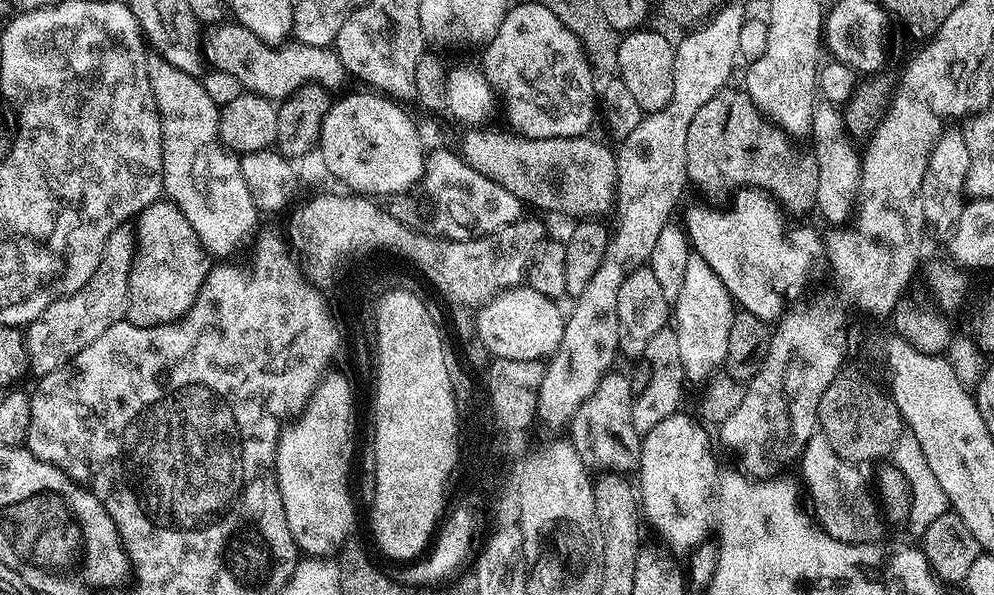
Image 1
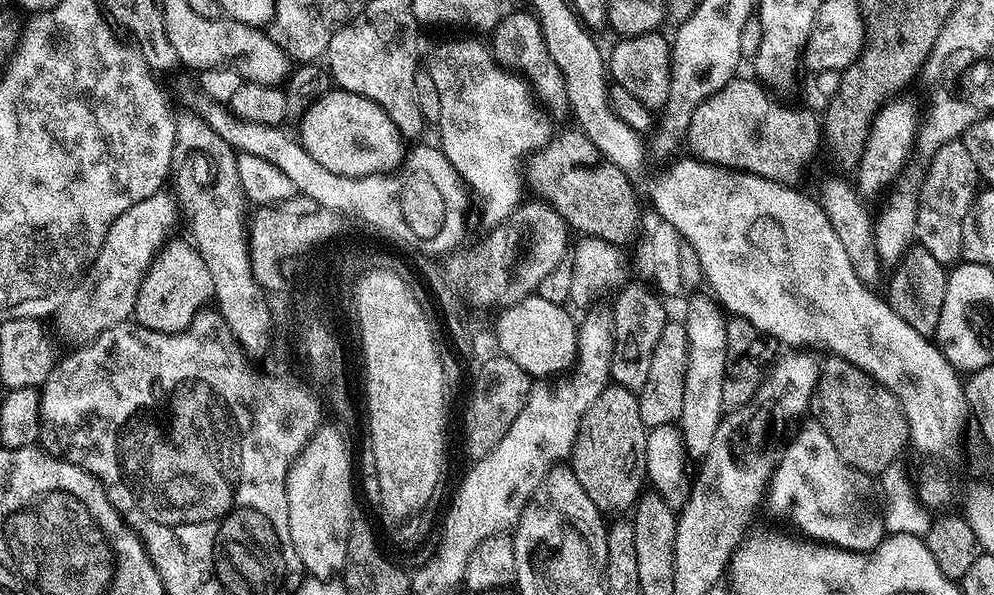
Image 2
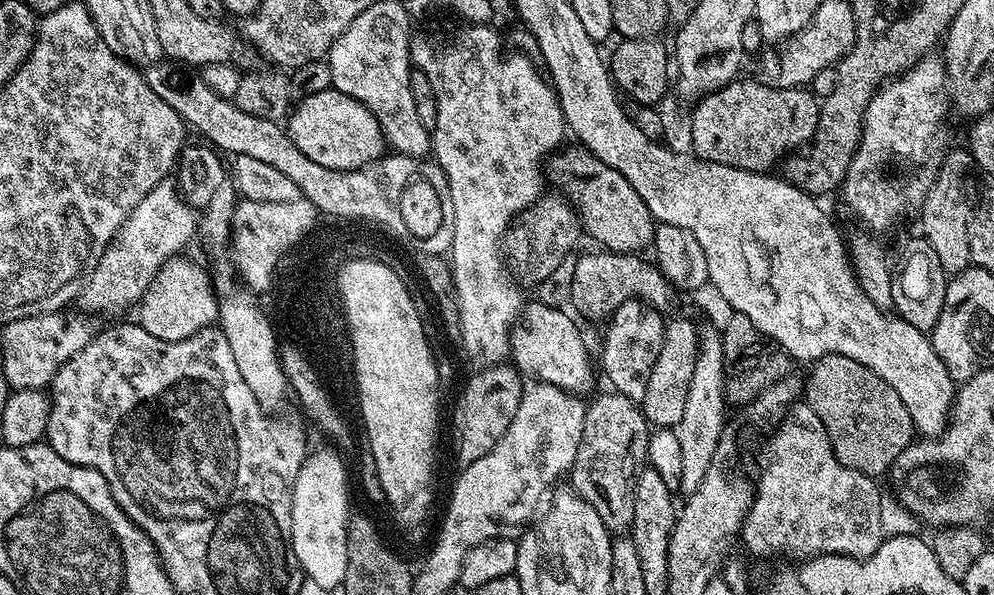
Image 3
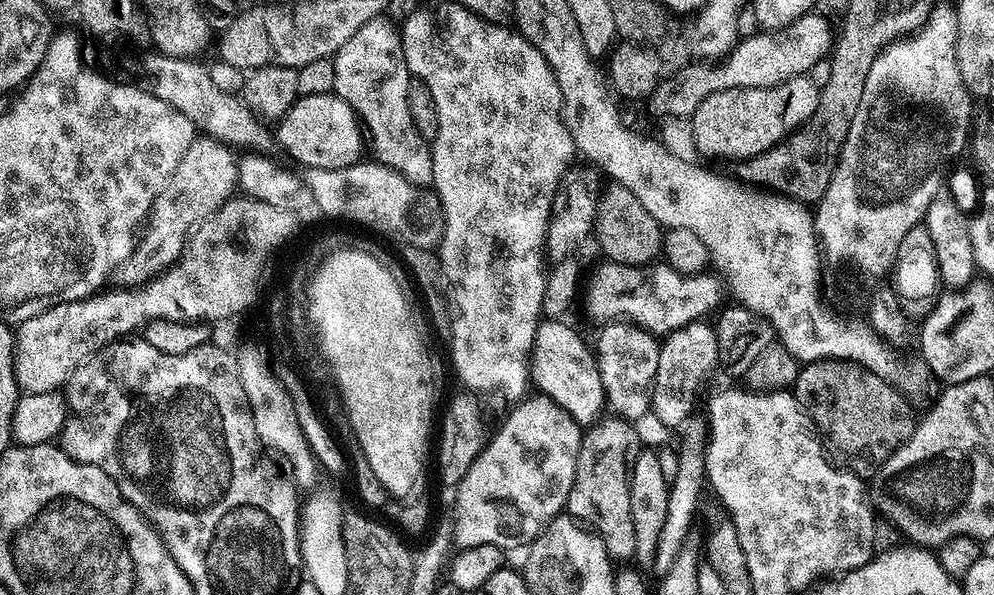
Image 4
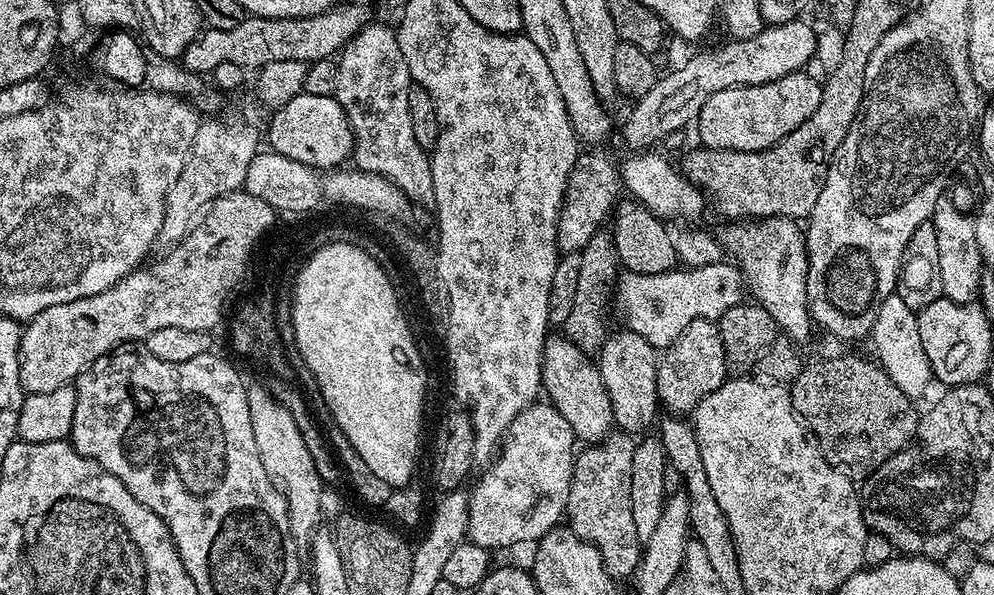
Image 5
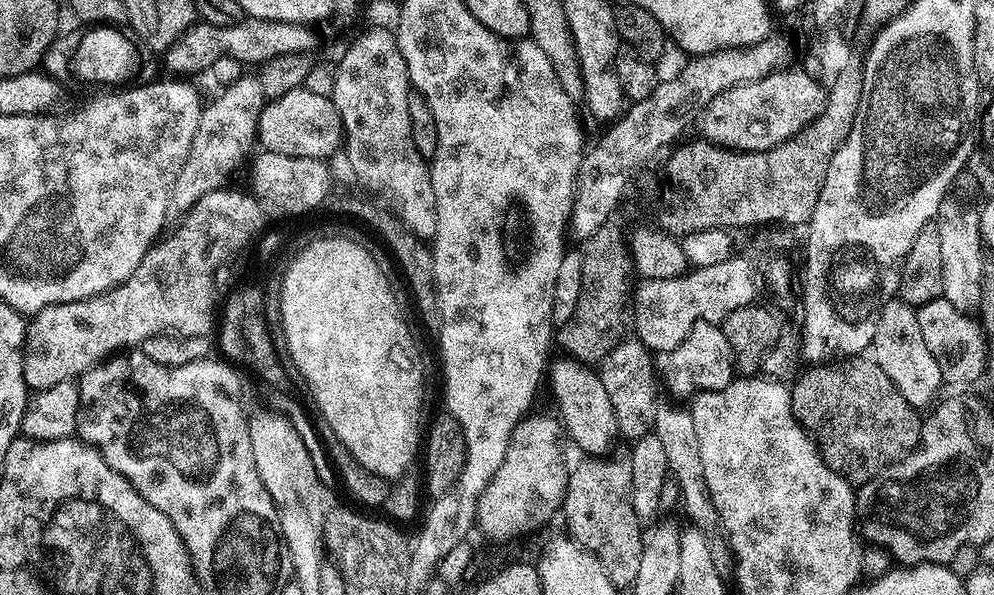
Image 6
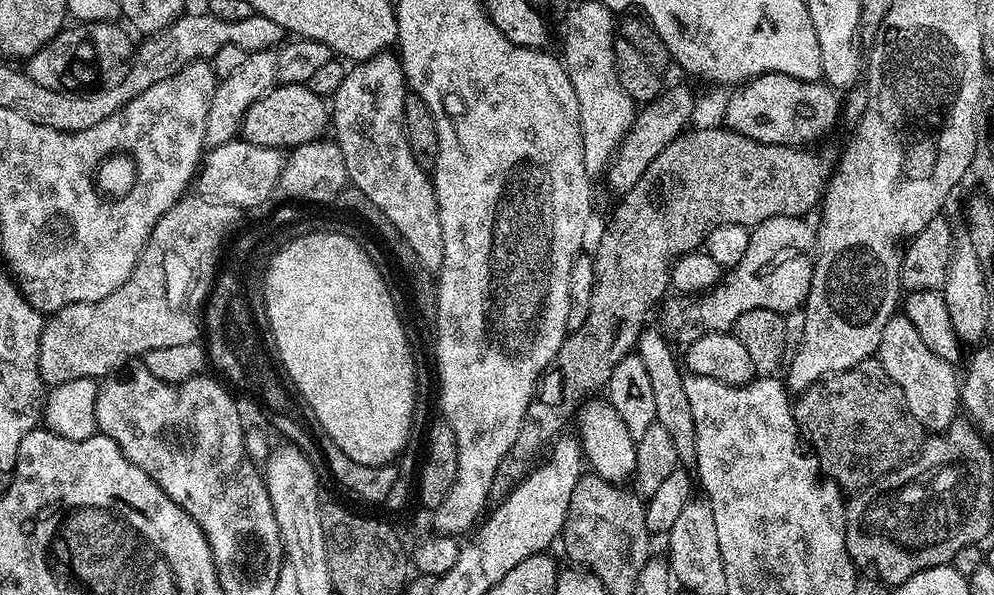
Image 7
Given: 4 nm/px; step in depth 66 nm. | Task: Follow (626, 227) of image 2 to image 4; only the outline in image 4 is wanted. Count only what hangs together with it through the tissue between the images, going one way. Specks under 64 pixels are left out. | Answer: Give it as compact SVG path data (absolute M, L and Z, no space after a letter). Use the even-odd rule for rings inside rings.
M615 182L607 185L609 188L604 193L599 193L598 203L595 205L594 240L600 243L600 248L605 252L607 259L614 264L651 264L662 252L662 226L626 190L626 186Z

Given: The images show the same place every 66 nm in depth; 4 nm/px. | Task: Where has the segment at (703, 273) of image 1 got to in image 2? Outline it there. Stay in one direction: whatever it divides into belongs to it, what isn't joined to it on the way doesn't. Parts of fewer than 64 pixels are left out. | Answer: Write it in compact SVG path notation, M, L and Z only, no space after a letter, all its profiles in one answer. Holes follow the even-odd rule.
M693 295L688 313L682 323L688 335L688 365L686 366L686 390L682 390L682 414L678 421L684 446L689 457L703 458L714 442L714 430L718 430L720 417L725 415L724 380L726 381L726 313L711 295Z

